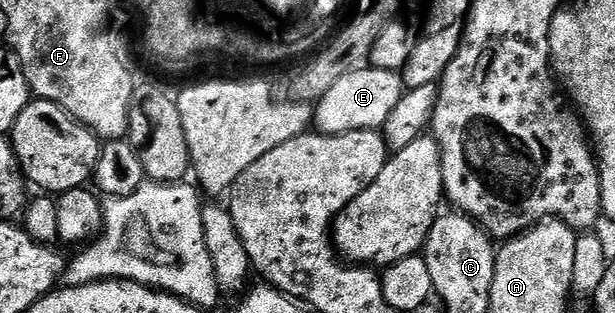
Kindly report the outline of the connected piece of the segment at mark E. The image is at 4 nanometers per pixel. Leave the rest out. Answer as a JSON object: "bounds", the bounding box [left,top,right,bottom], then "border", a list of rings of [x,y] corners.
{"bounds":[314,67,405,135],"border":[[[361,67],[351,69],[322,99],[314,105],[314,125],[321,133],[338,135],[359,129],[383,130],[390,113],[405,95],[404,83],[399,72],[391,73],[385,69]]]}

